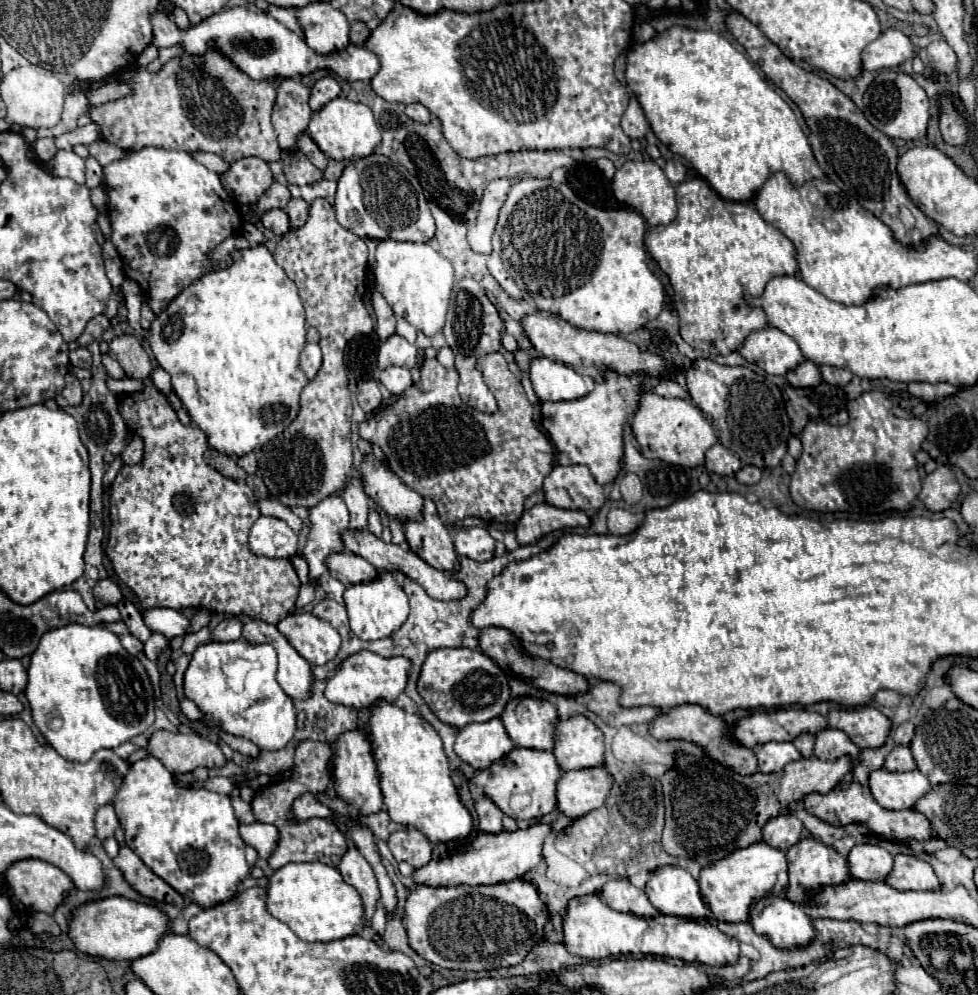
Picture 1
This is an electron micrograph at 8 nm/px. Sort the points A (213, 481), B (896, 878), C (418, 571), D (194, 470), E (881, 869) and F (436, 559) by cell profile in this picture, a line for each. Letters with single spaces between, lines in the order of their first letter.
A D
B
C
E
F

